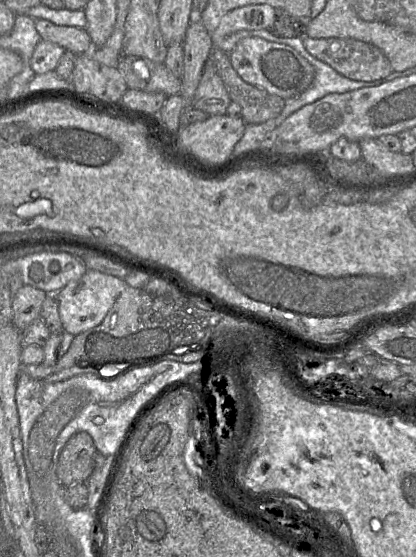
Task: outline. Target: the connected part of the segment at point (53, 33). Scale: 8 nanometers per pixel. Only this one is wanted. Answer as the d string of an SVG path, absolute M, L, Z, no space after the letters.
M34 19L42 40L49 41L76 55L89 53L93 44L86 29L60 26L45 19Z

